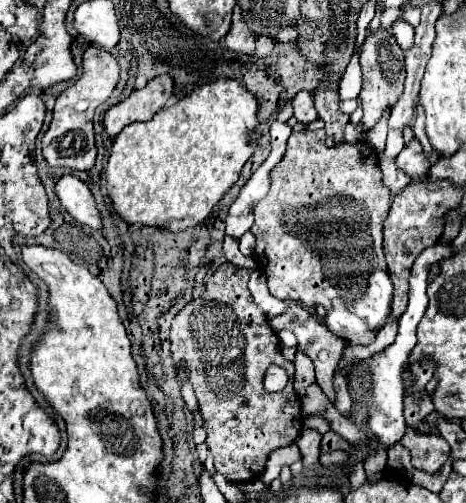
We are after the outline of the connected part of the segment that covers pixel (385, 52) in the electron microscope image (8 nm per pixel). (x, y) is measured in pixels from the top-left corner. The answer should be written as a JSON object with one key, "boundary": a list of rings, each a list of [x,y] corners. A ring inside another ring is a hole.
{"boundary":[[[380,27],[374,33],[366,35],[366,41],[362,45],[360,65],[362,65],[362,77],[364,77],[362,91],[360,91],[360,99],[364,105],[362,125],[368,131],[380,121],[382,113],[398,101],[398,97],[402,95],[402,87],[404,87],[404,77],[406,77],[406,73],[404,73],[404,51],[396,43],[392,29]]]}

